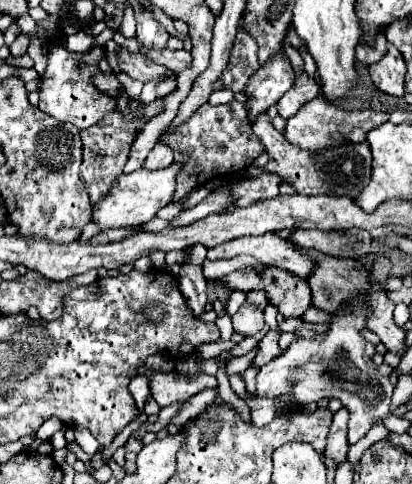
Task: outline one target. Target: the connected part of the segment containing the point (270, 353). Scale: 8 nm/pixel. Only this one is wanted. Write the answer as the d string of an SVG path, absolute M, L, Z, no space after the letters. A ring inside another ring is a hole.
M268 306L264 310L264 320L268 326L270 326L270 332L260 340L260 344L258 344L258 356L254 358L254 362L252 362L252 366L256 366L256 368L260 368L260 366L264 366L266 362L270 362L270 358L276 358L282 350L280 350L280 346L278 346L278 321L276 315L278 315L278 309L274 308L274 306Z

